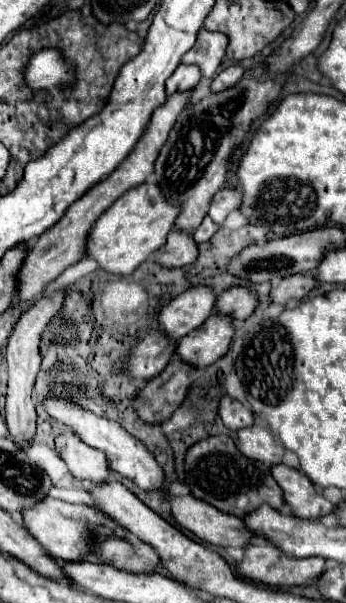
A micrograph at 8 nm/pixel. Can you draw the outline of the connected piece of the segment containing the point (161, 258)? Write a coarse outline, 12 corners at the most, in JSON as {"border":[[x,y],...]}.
{"border":[[171,231],[155,251],[163,267],[197,259],[197,243],[187,231]]}

